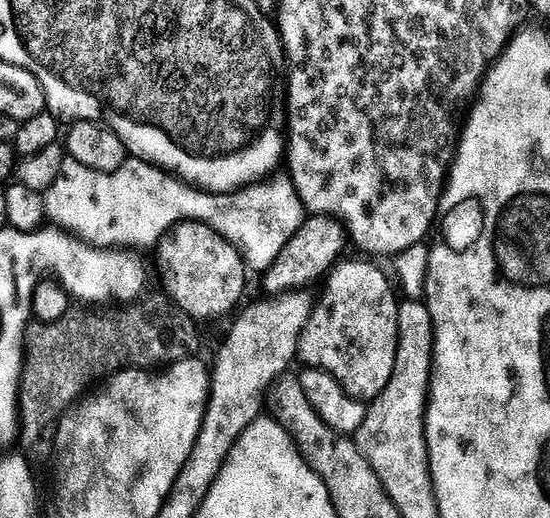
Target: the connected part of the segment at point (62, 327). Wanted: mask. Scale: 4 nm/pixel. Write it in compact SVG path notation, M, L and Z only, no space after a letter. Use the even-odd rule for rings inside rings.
M169 301L166 302L134 306L123 314L93 314L94 310L90 308L74 308L66 317L55 322L31 321L26 327L24 365L18 391L20 439L22 438L23 444L44 445L53 436L58 421L66 414L66 409L70 405L73 407L91 389L89 386L93 382L101 383L123 372L150 372L155 368L169 368L176 362L195 357L199 353L197 350L202 346L202 334L198 331L199 323L192 316L188 316L188 312Z

